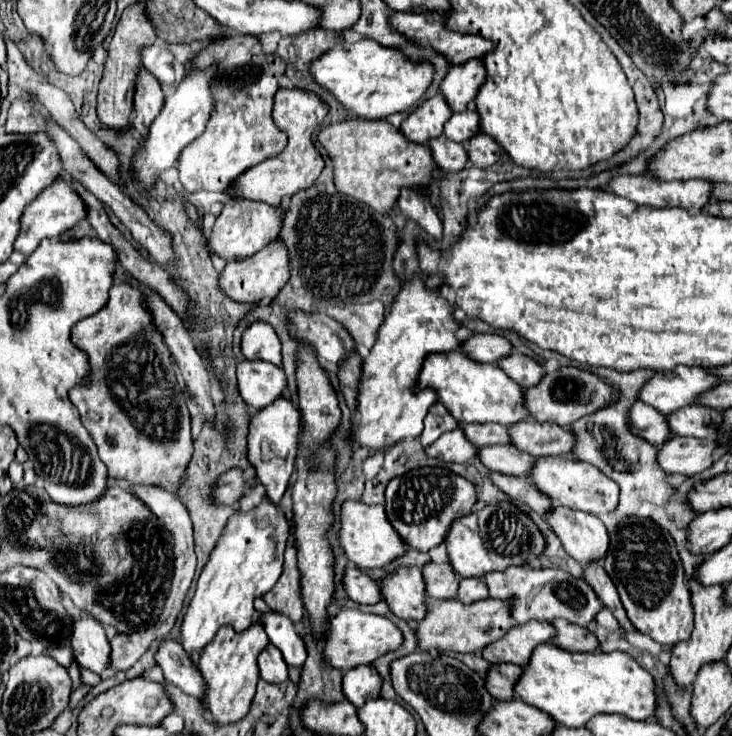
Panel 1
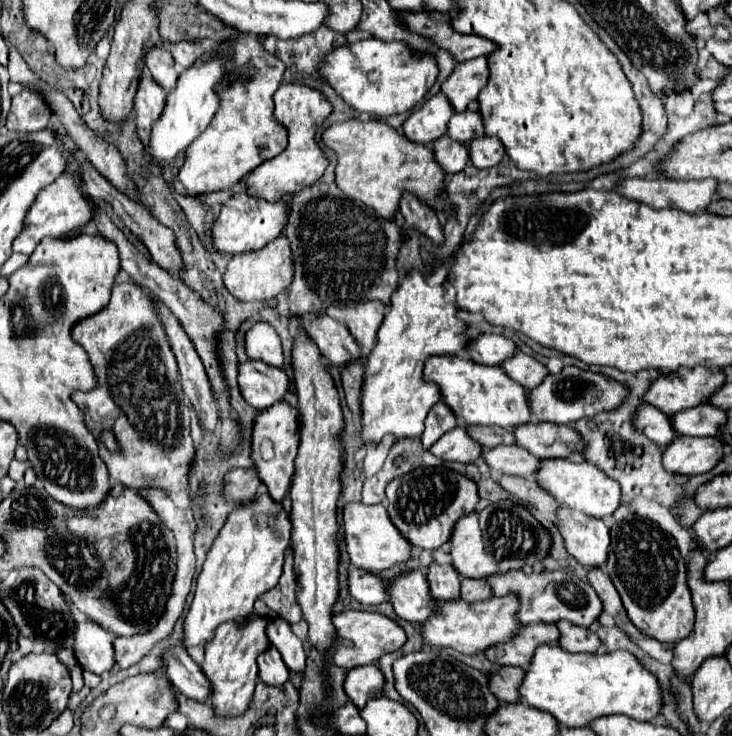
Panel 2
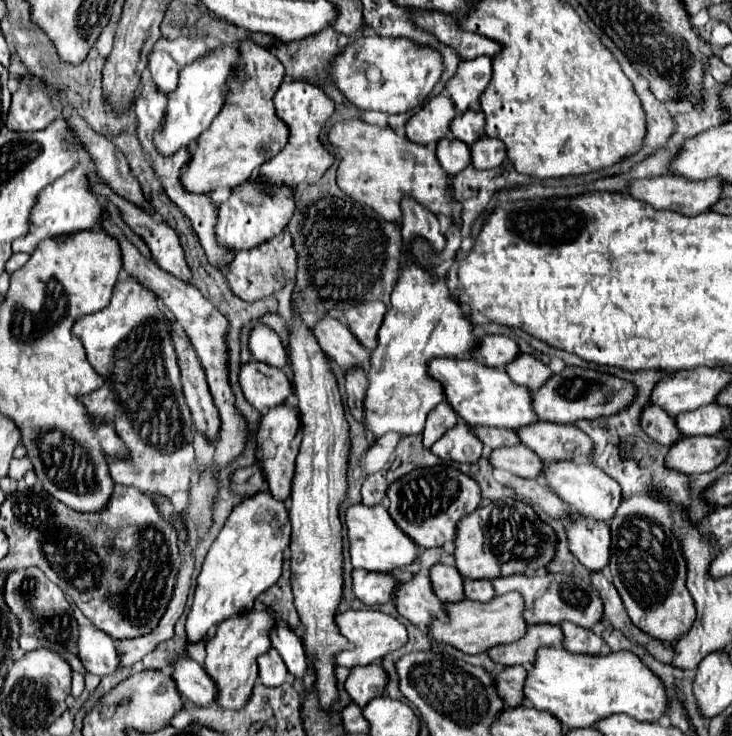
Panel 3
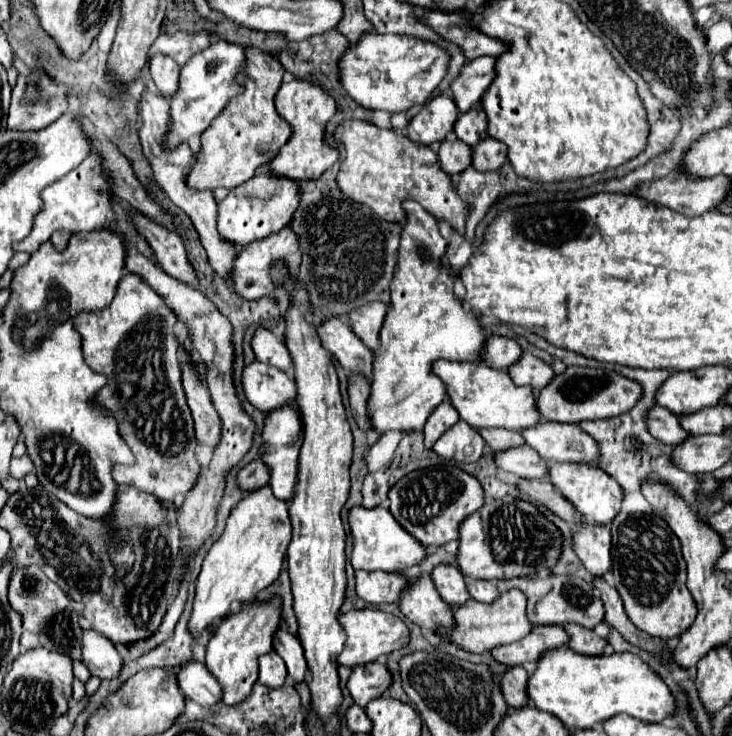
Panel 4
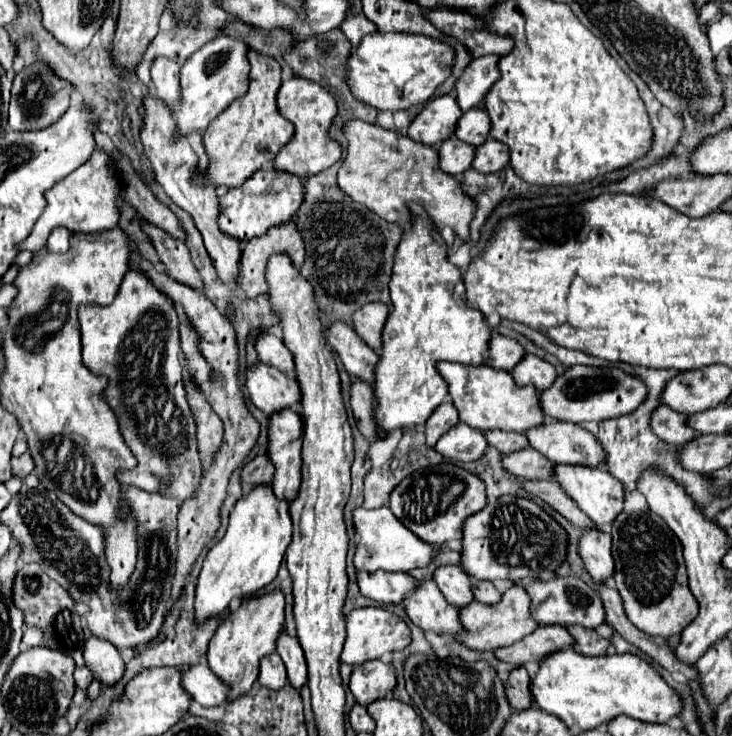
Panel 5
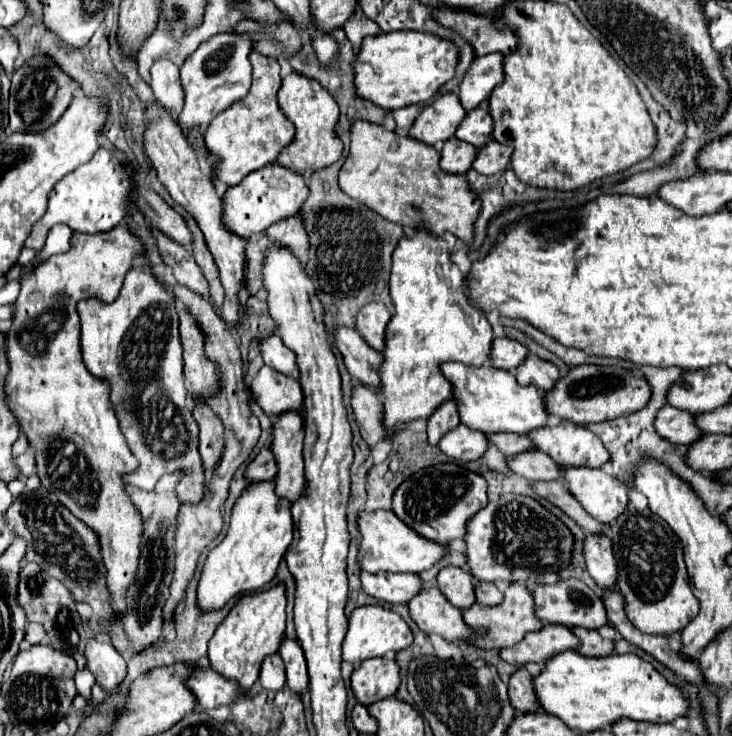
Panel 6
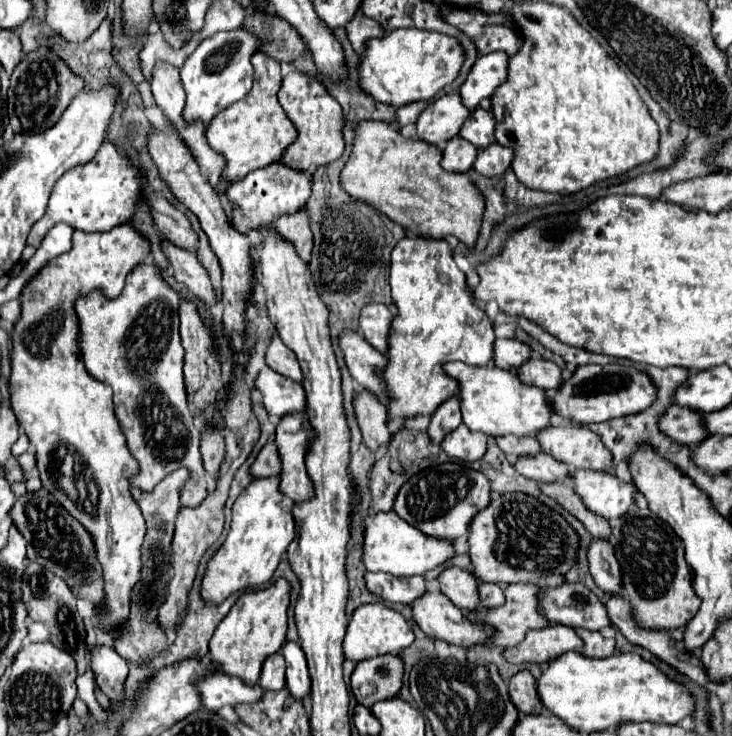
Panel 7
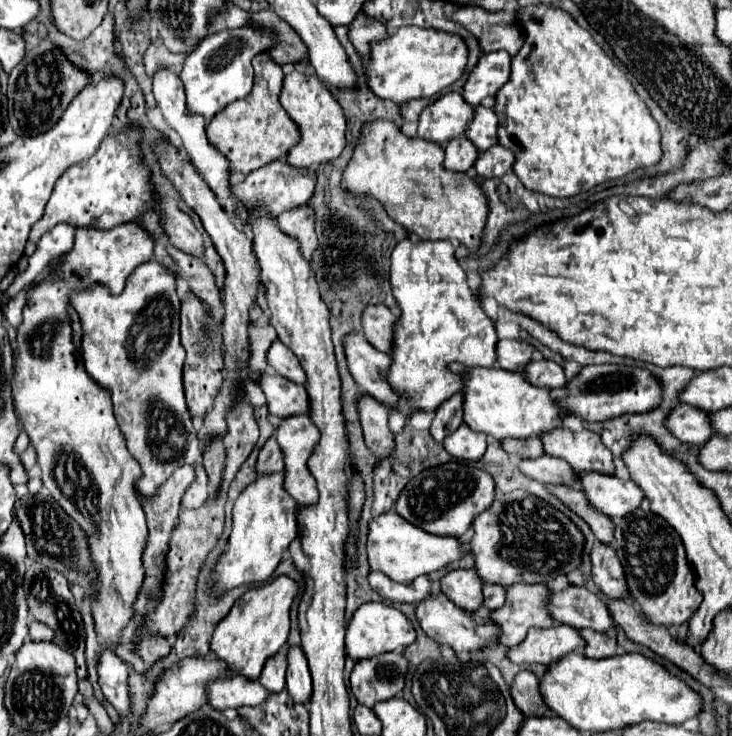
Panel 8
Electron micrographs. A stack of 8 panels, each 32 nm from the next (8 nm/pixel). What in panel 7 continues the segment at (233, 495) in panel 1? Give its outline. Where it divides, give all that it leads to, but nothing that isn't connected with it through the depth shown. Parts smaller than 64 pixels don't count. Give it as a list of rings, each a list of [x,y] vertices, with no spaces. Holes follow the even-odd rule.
[[[268,440],[266,446],[260,450],[256,462],[252,464],[252,474],[256,478],[266,478],[266,476],[276,476],[282,472],[282,462],[278,456],[278,448],[274,444],[274,440]]]

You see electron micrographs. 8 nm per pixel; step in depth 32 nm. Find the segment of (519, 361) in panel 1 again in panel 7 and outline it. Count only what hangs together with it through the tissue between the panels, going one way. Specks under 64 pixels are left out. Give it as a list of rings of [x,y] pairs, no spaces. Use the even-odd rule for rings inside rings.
[[[540,356],[530,358],[530,362],[526,362],[526,366],[522,366],[518,370],[518,376],[532,386],[544,388],[544,390],[552,390],[552,388],[560,388],[564,378],[562,378],[562,370],[558,364],[544,360]]]

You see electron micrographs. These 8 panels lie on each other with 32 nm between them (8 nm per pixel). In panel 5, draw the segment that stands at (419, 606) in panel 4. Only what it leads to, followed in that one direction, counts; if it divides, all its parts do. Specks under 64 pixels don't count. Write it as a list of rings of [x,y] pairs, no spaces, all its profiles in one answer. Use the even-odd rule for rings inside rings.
[[[434,580],[422,582],[422,586],[418,586],[418,594],[410,594],[410,598],[406,598],[404,608],[410,620],[424,632],[430,630],[440,636],[456,638],[464,630],[458,608],[446,602]]]

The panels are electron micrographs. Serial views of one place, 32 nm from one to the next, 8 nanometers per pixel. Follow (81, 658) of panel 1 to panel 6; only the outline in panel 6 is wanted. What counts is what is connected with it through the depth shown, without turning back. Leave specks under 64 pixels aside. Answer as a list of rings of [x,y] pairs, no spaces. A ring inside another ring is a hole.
[[[90,640],[86,646],[88,668],[94,672],[96,682],[106,694],[116,694],[120,682],[126,678],[126,660],[108,642]]]

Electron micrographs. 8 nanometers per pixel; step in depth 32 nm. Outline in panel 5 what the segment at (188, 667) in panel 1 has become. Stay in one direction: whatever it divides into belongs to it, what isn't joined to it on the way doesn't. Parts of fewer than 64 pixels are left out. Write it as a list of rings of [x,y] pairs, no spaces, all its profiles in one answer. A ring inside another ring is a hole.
[[[194,664],[186,668],[182,678],[184,678],[182,682],[184,690],[190,692],[190,696],[204,708],[228,702],[230,686],[226,686],[226,682],[222,682],[214,672],[210,672],[208,664]]]

